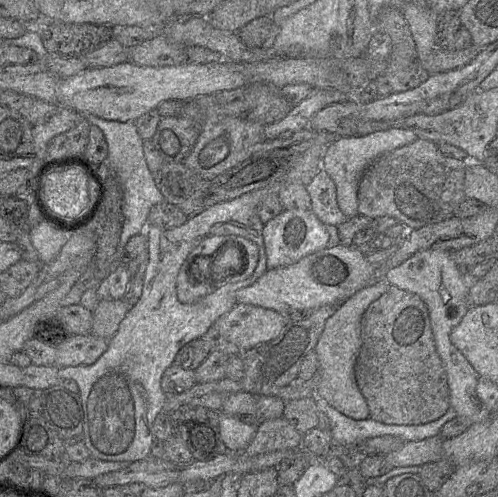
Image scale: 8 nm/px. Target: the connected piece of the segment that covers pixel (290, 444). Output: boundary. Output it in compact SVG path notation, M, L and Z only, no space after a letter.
M284 417L258 423L255 437L244 452L255 456L268 452L302 448L303 434Z

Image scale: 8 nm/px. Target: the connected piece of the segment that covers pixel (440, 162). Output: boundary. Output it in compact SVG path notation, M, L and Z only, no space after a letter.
M417 138L414 142L408 145L397 148L393 151L387 152L379 156L367 167L358 186L358 193L357 193L358 214L362 216L366 216L370 219L375 219L377 217L382 217L382 216L389 216L396 219L401 224L403 224L407 230L415 230L429 224L441 222L453 216L453 213L455 209L459 206L459 204L465 199L467 199L464 192L464 180L465 180L466 167L468 163L469 163L469 160L459 160L459 159L445 156L439 151L436 143L432 141L422 139L422 138Z

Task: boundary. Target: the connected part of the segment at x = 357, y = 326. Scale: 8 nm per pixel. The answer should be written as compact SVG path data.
M380 279L341 303L336 312L326 320L314 348L319 374L317 398L354 420L365 420L370 416L367 402L355 377L355 363L361 347L361 320L369 305L380 298L388 287L389 284L384 279Z

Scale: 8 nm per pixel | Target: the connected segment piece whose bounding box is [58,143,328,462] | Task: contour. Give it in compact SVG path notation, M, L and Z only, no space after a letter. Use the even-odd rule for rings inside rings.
M316 143L293 155L291 167L281 183L207 207L179 227L164 229L147 225L145 233L149 261L140 299L130 308L117 332L108 340L107 350L97 361L91 365L58 369L61 381L72 379L78 384L83 410L82 440L90 457L103 461L126 462L149 457L154 439L152 424L163 411L166 399L161 387L164 371L173 364L184 345L201 338L218 318L237 304L237 291L252 285L268 270L263 239L264 224L258 216L258 206L268 195L277 194L284 184L309 185L323 169L327 148L325 143ZM226 235L241 236L257 244L259 261L253 274L245 280L225 284L193 304L180 302L177 298L176 281L189 254L204 239Z

